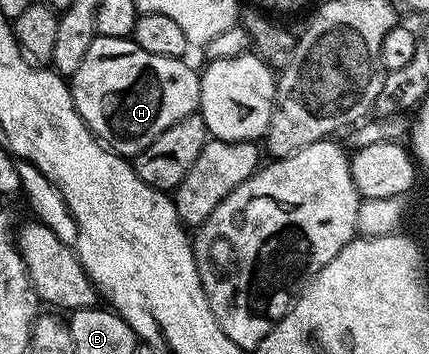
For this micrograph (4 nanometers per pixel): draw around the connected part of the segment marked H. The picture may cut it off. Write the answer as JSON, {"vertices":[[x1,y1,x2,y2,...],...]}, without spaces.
{"vertices":[[93,37,78,72,70,76,74,108,109,150,121,156,141,154,170,124,197,113,200,75,186,63,178,58,154,56,154,52,138,48,131,37]]}

